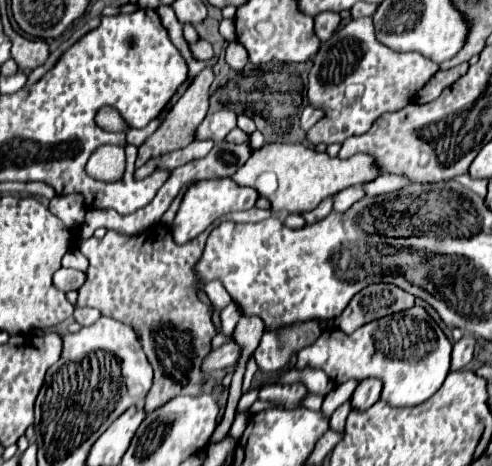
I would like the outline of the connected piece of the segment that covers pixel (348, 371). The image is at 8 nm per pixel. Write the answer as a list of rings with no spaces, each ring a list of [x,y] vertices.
[[[414,306],[376,322],[368,322],[348,336],[336,326],[324,328],[314,344],[298,352],[296,368],[320,368],[334,384],[342,384],[350,378],[356,378],[358,382],[370,376],[380,378],[384,384],[382,400],[390,406],[418,406],[426,402],[448,376],[450,352],[452,344],[440,326],[422,306]]]

